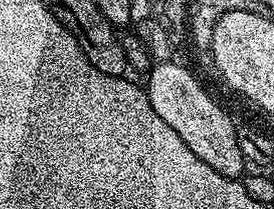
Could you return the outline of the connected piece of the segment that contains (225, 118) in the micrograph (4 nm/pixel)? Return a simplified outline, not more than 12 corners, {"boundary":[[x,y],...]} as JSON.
{"boundary":[[177,61],[147,72],[154,113],[214,173],[240,179],[237,124]]}

